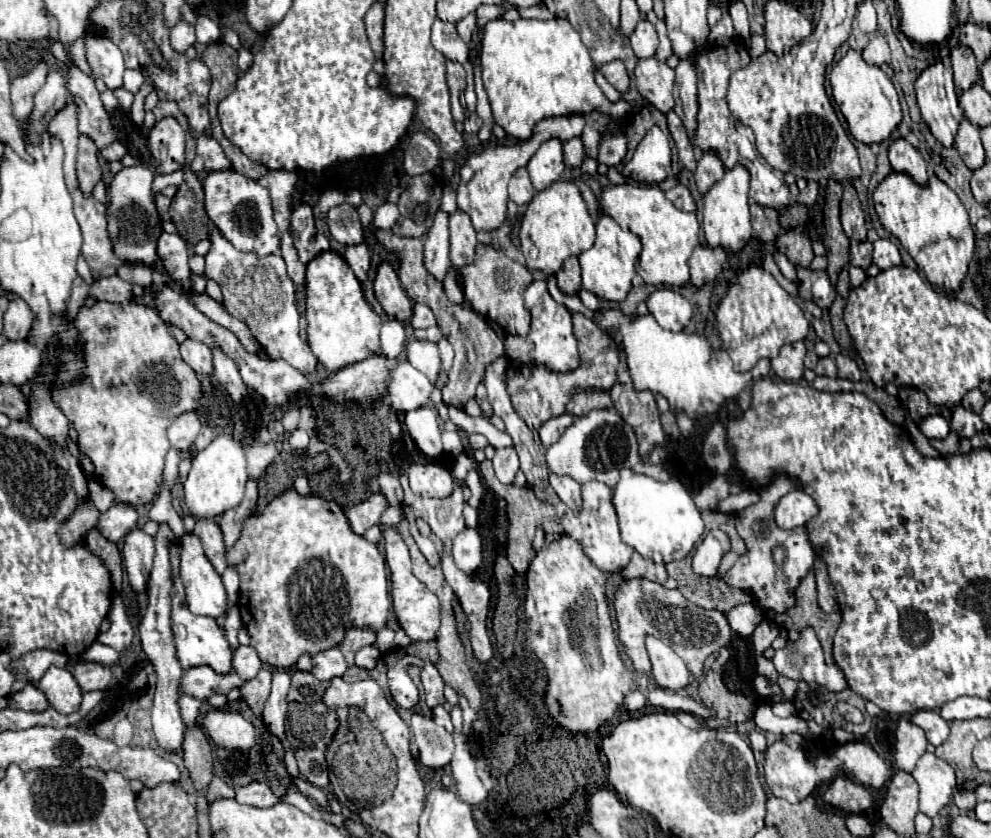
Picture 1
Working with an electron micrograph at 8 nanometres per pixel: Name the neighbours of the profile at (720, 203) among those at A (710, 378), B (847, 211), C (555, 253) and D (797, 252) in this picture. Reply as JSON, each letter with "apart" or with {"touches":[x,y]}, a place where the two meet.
{"A":"apart","B":"apart","C":"apart","D":"apart"}

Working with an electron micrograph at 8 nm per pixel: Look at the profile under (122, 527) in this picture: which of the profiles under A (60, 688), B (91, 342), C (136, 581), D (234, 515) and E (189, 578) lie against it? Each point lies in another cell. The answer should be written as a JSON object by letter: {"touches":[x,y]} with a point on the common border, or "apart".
{"A":"apart","B":{"touches":[125,503]},"C":{"touches":[129,531]},"D":"apart","E":"apart"}

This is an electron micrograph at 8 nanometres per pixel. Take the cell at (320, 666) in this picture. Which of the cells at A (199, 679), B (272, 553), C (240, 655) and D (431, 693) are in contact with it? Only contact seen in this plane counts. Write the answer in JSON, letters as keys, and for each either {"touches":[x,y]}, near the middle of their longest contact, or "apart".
{"A":"apart","B":{"touches":[325,649]},"C":"apart","D":"apart"}

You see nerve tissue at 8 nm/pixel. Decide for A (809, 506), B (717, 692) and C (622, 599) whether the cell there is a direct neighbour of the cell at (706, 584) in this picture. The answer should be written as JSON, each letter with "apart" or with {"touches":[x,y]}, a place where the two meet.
{"A":"apart","B":"apart","C":{"touches":[696,604]}}

